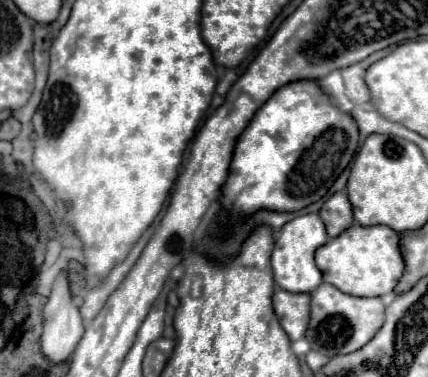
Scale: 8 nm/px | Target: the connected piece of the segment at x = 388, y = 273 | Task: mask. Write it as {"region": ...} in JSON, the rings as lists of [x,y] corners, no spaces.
{"region":[[[354,223],[338,235],[330,239],[324,247],[316,251],[316,265],[322,271],[322,279],[338,287],[340,291],[356,297],[378,297],[392,293],[396,283],[404,271],[404,259],[400,253],[400,237],[396,231],[384,225],[362,227]]]}

